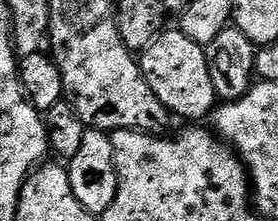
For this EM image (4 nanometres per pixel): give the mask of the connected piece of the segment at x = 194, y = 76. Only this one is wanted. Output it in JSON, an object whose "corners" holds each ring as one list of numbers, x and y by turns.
{"corners":[[181,28,163,29,149,48,141,51,140,65,148,88,156,92,156,100,160,100,175,119,187,118,190,121,187,123,198,124,201,118,209,119,213,115,219,97,216,88,212,88,212,76,208,76,205,49,196,44,196,40,188,40]]}

